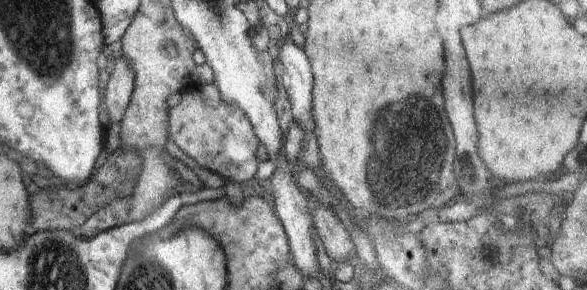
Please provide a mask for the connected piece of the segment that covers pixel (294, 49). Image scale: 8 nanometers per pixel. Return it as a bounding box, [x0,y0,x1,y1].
[277,38,316,132]

